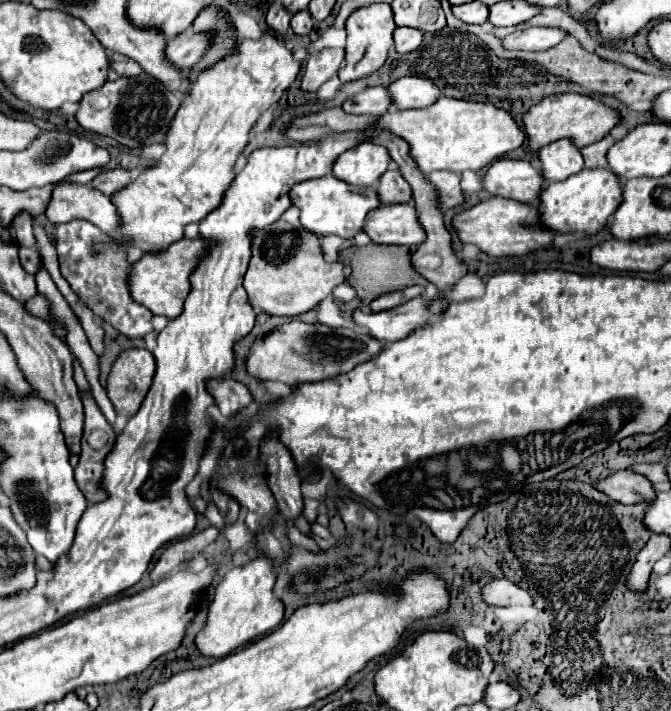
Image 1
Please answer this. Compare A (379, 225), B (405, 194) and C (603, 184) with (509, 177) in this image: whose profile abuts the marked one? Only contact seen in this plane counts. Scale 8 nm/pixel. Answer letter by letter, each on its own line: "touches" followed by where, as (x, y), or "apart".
A: apart
B: apart
C: touches (539, 194)

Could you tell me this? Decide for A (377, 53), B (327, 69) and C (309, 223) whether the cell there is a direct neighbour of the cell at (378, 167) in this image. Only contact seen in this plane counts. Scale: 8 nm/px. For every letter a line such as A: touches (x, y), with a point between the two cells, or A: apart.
A: apart
B: apart
C: touches (342, 181)

